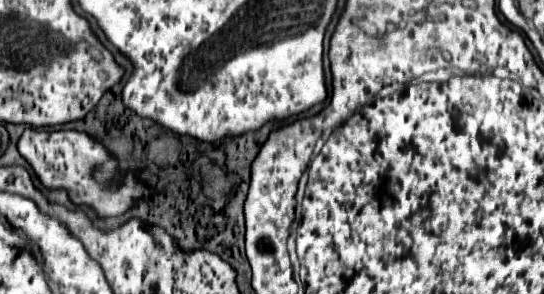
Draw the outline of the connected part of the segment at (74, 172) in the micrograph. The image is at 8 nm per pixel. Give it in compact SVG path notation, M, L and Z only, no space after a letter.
M26 128L18 140L18 152L34 168L34 172L38 174L38 178L42 180L44 186L68 190L68 196L74 204L88 204L90 208L94 208L98 212L98 216L118 216L132 206L134 198L150 194L150 190L146 190L146 186L142 186L130 174L126 176L126 180L120 188L116 186L116 182L98 184L92 178L92 170L94 170L94 166L102 164L108 158L108 150L84 132L76 132L76 130L46 132L46 130Z

